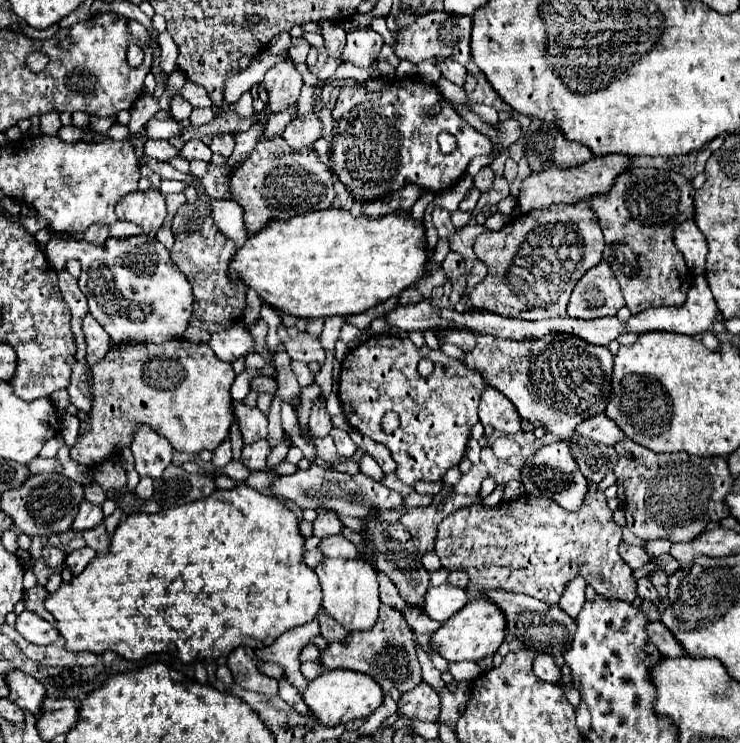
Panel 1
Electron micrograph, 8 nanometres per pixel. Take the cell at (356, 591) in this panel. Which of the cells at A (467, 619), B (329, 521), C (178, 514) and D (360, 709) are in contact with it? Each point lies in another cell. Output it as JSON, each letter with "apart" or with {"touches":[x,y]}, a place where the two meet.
{"A":"apart","B":"apart","C":{"touches":[320,586]},"D":"apart"}

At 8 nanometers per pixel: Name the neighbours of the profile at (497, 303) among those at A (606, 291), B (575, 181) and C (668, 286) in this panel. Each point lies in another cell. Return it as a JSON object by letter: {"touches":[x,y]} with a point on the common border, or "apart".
{"A":{"touches":[576,283]},"B":{"touches":[557,204]},"C":{"touches":[600,227]}}

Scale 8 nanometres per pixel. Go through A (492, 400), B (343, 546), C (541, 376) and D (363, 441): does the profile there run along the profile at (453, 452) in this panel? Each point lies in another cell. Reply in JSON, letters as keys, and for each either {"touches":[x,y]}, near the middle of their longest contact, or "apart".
{"A":{"touches":[478,403]},"B":"apart","C":{"touches":[476,372]},"D":{"touches":[379,443]}}

